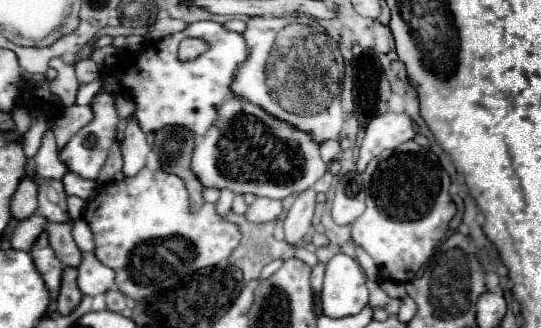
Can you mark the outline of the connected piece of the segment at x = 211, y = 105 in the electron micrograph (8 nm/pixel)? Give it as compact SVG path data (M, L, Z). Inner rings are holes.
M197 21L187 25L187 29L181 33L151 41L139 53L127 55L125 61L111 67L111 75L117 77L117 83L123 89L121 93L131 97L137 109L131 117L139 119L139 127L143 133L157 133L165 127L179 125L193 135L205 135L217 119L219 107L229 95L229 83L235 75L237 65L245 61L245 57L245 41L239 33L231 33L215 21ZM185 37L199 37L211 47L207 53L197 57L197 61L179 63L177 47Z

